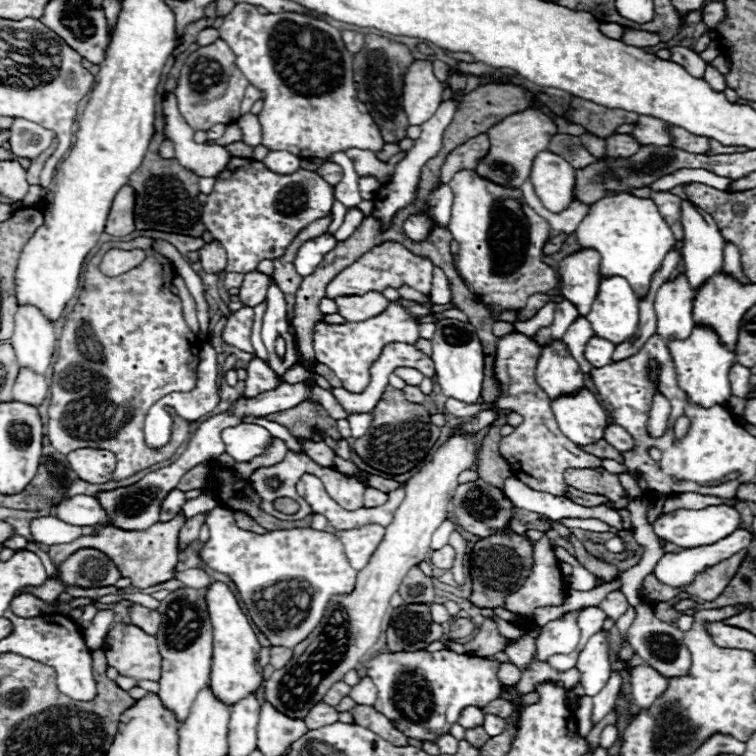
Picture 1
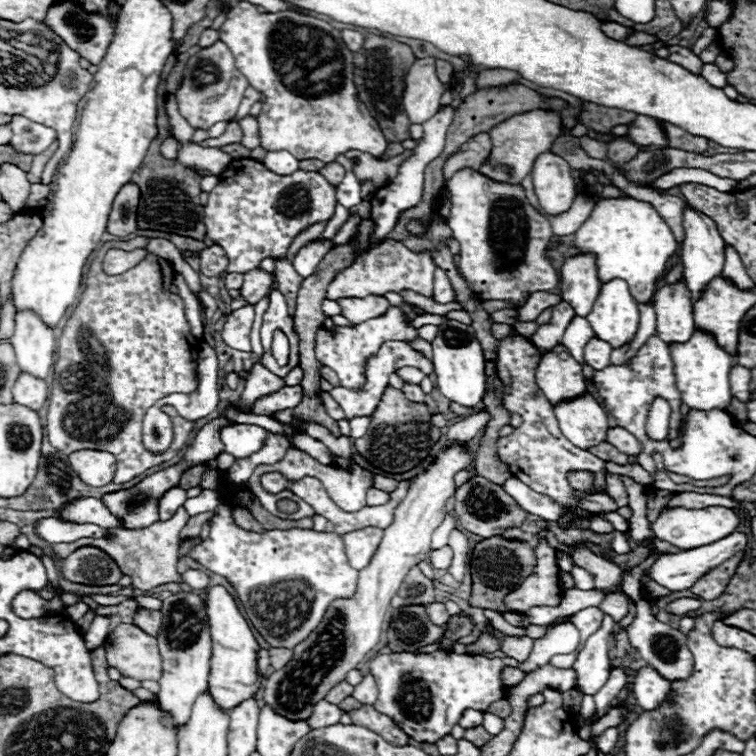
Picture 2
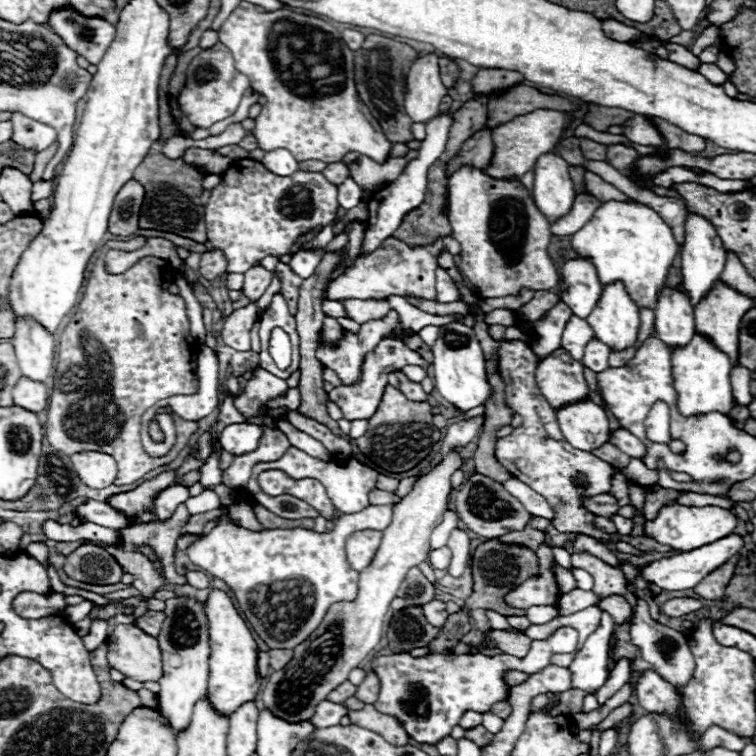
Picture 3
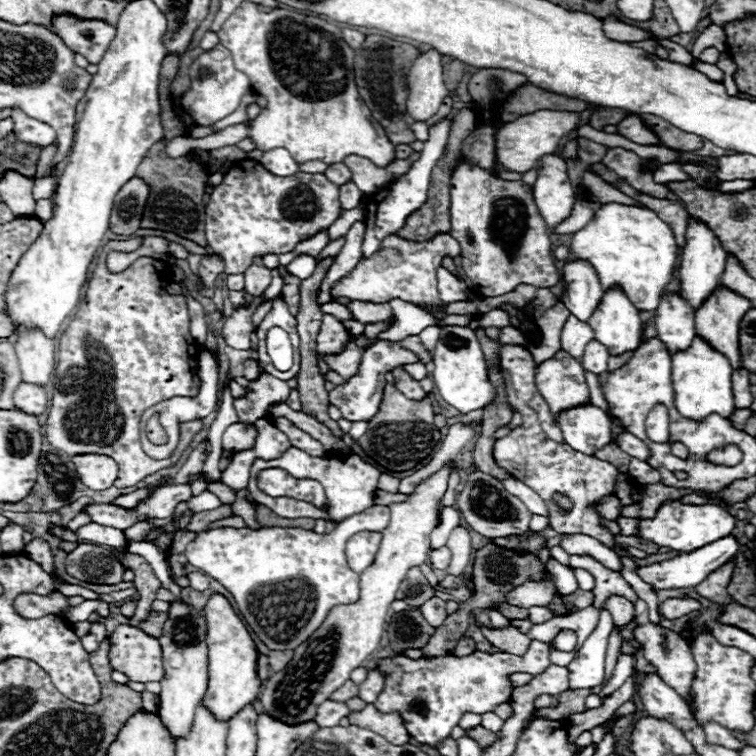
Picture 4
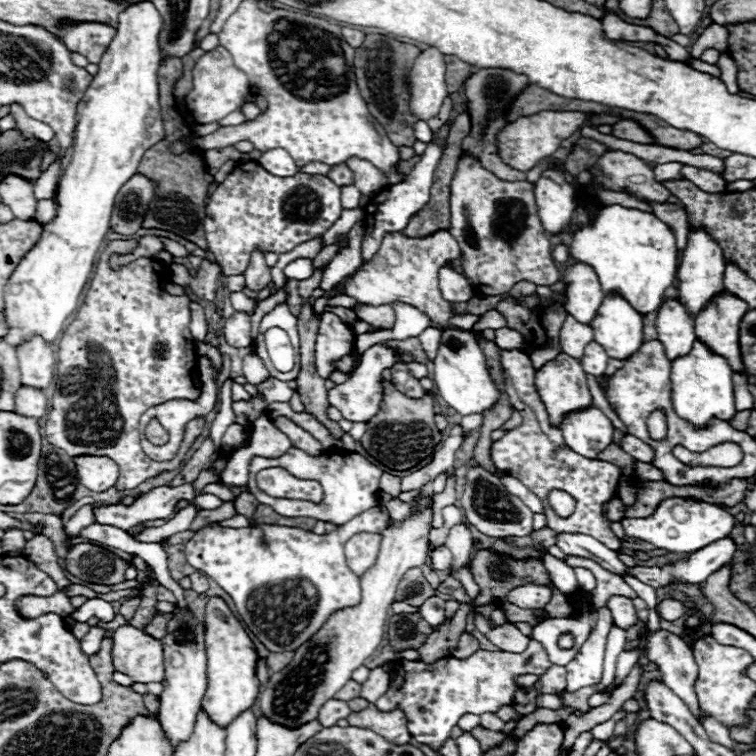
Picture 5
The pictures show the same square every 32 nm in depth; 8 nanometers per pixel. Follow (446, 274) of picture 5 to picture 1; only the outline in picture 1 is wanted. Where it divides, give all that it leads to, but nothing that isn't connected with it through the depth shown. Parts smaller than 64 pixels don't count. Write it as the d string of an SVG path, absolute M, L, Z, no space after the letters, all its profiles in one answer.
M434 266L434 272L432 272L432 288L430 288L428 298L430 298L428 304L400 298L396 302L390 302L388 308L382 314L378 314L376 318L368 318L364 322L346 322L346 324L318 322L314 326L316 360L334 370L334 374L342 380L342 388L346 388L350 392L366 390L366 386L370 384L370 366L372 366L372 362L376 362L380 358L382 348L390 342L414 344L420 338L418 320L430 314L430 306L450 302L450 284L448 284L446 274L438 266Z

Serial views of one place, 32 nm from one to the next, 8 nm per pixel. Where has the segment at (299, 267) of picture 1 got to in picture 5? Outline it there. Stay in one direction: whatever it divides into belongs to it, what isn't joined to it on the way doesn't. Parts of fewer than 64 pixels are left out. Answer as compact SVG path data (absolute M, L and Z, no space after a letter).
M296 258L284 268L286 278L296 278L296 280L306 280L312 276L312 272L314 272L314 266L310 258Z

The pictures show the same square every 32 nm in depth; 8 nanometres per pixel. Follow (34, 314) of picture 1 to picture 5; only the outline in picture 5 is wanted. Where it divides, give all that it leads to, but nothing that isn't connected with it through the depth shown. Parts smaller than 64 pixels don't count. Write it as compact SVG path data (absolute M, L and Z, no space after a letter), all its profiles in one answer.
M32 336L30 340L24 340L16 348L16 354L22 372L22 384L46 390L54 376L54 364L56 364L54 342L46 342L42 336Z

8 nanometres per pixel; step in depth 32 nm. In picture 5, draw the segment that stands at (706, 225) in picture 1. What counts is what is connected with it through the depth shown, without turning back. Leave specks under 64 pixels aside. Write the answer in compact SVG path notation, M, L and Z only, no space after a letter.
M692 228L688 230L688 244L680 254L680 264L678 264L678 298L682 304L690 310L692 316L696 316L706 302L718 292L724 290L722 286L722 274L724 274L724 254L718 242L712 240L712 236L702 230L702 228Z

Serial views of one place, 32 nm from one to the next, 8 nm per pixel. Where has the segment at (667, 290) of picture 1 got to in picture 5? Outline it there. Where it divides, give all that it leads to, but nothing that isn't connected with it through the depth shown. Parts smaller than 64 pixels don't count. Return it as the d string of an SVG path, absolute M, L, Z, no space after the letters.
M678 298L662 302L656 314L656 330L670 360L688 354L696 340L694 316L690 318L690 312L682 302L678 302Z

